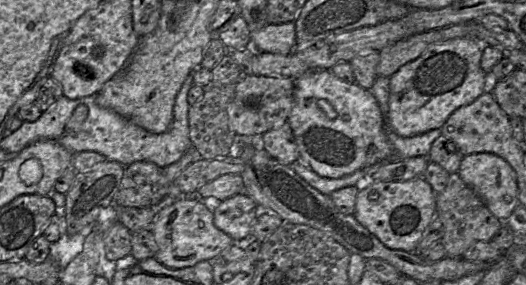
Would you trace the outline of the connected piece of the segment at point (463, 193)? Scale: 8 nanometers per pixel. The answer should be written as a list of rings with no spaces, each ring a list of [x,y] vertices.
[[[458,172],[449,173],[447,184],[436,194],[436,214],[442,222],[442,242],[446,256],[461,258],[462,254],[477,241],[490,241],[502,226],[479,195],[468,186]]]

